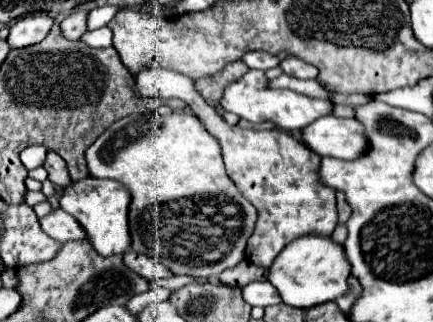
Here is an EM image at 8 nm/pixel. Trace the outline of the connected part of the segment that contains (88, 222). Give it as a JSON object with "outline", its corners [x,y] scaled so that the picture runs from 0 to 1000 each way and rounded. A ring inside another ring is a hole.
{"outline":[[[201,550],[192,562],[164,568],[145,612],[141,612],[141,649],[173,668],[192,711],[206,730],[210,761],[219,780],[238,798],[289,786],[303,767],[303,730],[298,730],[298,693],[293,693],[293,661],[298,661],[298,630],[303,630],[303,599],[298,587],[261,556],[219,556]]]}

